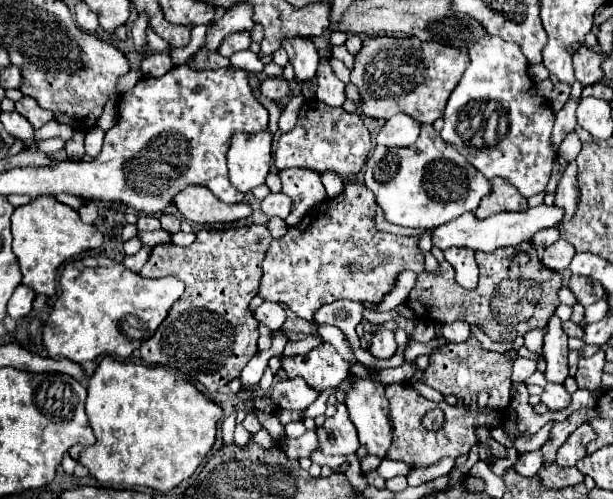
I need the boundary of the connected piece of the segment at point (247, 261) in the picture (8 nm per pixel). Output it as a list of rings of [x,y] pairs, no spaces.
[[[250,225],[250,227],[224,229],[224,231],[202,229],[198,231],[190,247],[176,247],[172,243],[156,245],[150,253],[150,259],[142,267],[140,275],[146,279],[166,277],[166,275],[178,277],[180,281],[184,281],[186,291],[178,299],[178,303],[174,303],[174,307],[170,309],[170,315],[166,317],[166,323],[158,327],[156,335],[150,337],[146,343],[142,343],[140,355],[144,363],[162,365],[162,367],[174,365],[176,371],[190,373],[198,383],[202,383],[212,393],[224,387],[226,383],[230,383],[232,379],[236,379],[240,371],[246,367],[246,363],[258,353],[258,337],[260,337],[258,323],[252,317],[252,311],[248,305],[250,305],[250,299],[258,293],[258,285],[262,277],[260,263],[264,259],[264,253],[270,241],[272,241],[270,231],[264,225]]]

